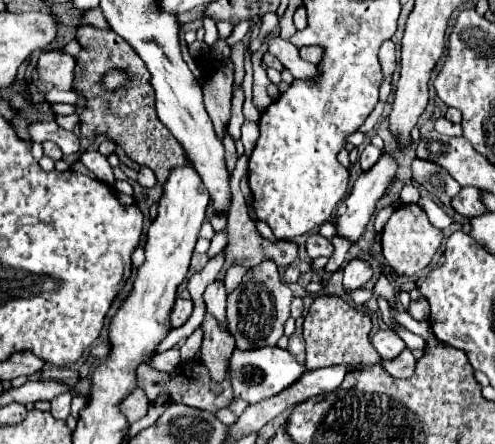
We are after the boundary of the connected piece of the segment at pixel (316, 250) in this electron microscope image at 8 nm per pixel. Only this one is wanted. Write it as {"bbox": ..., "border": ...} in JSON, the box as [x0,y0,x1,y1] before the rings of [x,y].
{"bbox":[307,235,333,259],"border":[[[311,235],[307,239],[307,253],[315,259],[315,257],[331,257],[333,255],[333,245],[329,239],[321,237],[321,235]]]}

